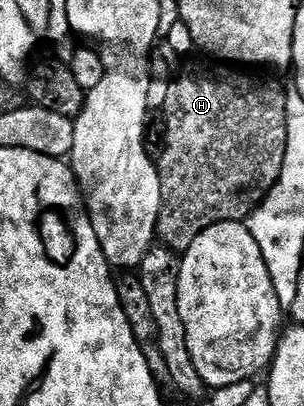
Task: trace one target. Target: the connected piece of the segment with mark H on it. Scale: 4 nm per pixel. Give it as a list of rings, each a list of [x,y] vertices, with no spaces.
[[[232,67],[216,68],[220,69],[200,69],[173,80],[162,110],[164,148],[158,157],[162,207],[156,231],[163,247],[177,255],[190,249],[194,239],[207,233],[210,227],[251,217],[278,183],[286,159],[288,112],[285,90],[255,81],[247,77],[252,75]]]

